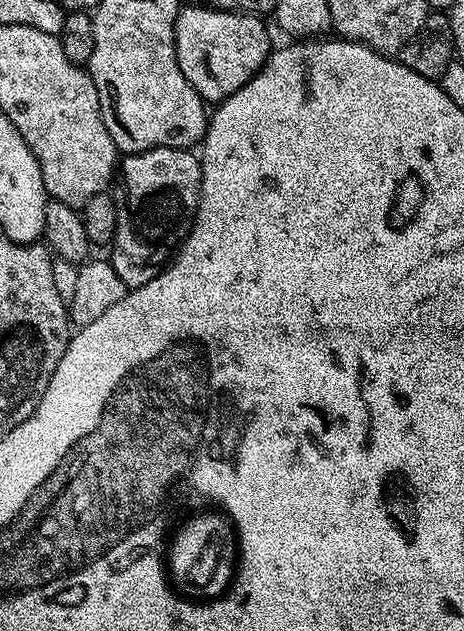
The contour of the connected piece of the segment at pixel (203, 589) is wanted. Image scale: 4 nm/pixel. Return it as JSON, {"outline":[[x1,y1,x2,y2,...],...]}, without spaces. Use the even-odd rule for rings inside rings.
{"outline":[[197,510,174,527,167,544,167,572,178,593,201,602,220,597,232,585,239,564,235,525,221,510]]}

